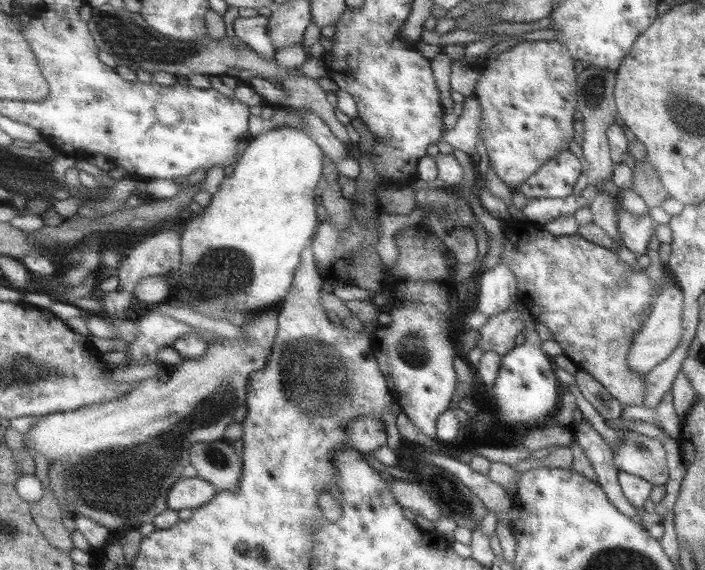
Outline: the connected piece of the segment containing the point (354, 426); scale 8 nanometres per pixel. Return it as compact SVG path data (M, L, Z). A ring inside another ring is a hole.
M362 417L348 425L348 441L360 453L372 453L386 444L385 424L374 417Z

